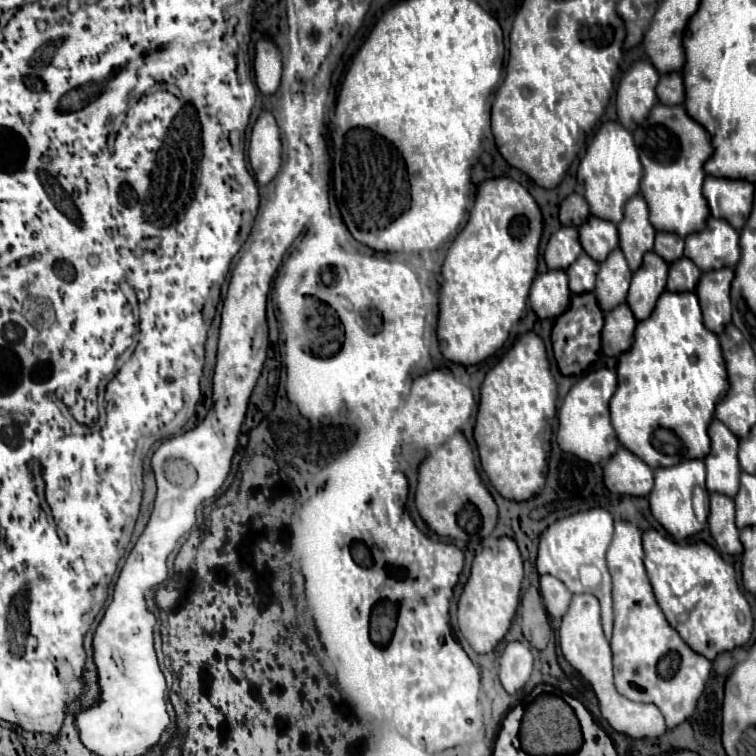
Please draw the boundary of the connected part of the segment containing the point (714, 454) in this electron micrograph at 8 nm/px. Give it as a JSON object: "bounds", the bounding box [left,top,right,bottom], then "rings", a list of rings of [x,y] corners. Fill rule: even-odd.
{"bounds":[705,418,739,496],"rings":[[[717,418],[709,424],[711,452],[705,456],[707,468],[707,490],[725,496],[735,496],[739,490],[739,460],[737,460],[737,436]]]}

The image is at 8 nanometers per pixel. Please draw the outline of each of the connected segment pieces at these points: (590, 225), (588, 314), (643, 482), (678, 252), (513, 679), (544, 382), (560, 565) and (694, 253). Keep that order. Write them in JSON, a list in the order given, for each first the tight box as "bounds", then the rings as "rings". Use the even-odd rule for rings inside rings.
[{"bounds":[579,216,619,262],"rings":[[[589,216],[585,224],[579,226],[579,240],[583,244],[583,250],[595,262],[603,262],[607,254],[619,244],[617,226],[611,224],[609,220],[599,220],[597,216]]]},{"bounds":[553,292,603,376],"rings":[[[591,292],[571,296],[571,304],[567,312],[563,312],[553,326],[553,350],[555,360],[563,376],[581,376],[597,358],[601,346],[601,328],[603,328],[603,312],[597,306],[597,300]]]},{"bounds":[603,446,653,496],"rings":[[[619,446],[619,450],[603,468],[603,482],[615,494],[647,496],[647,492],[651,492],[651,480],[653,468],[625,446]]]},{"bounds":[655,232,683,264],"rings":[[[657,232],[655,236],[655,252],[667,260],[667,264],[673,264],[683,256],[683,238],[673,232]]]},{"bounds":[499,642,533,694],"rings":[[[509,642],[499,658],[499,680],[509,694],[515,694],[529,680],[533,670],[531,648],[523,642]]]},{"bounds":[475,332,557,500],"rings":[[[535,332],[521,336],[513,348],[495,364],[483,384],[479,412],[475,422],[475,440],[481,468],[487,472],[491,486],[507,500],[529,500],[543,484],[551,424],[557,413],[557,384],[549,370],[543,340]]]},{"bounds":[537,508,613,640],"rings":[[[591,508],[585,512],[577,512],[571,516],[565,516],[553,524],[547,526],[547,530],[541,534],[539,540],[539,550],[537,550],[537,572],[539,574],[551,574],[559,578],[571,594],[581,594],[587,592],[581,582],[579,582],[579,566],[581,564],[593,564],[603,572],[603,586],[599,592],[593,592],[595,598],[601,604],[601,622],[603,622],[603,632],[607,640],[611,640],[611,630],[613,630],[613,600],[611,600],[611,578],[607,572],[605,564],[605,554],[609,548],[609,542],[613,538],[613,516],[605,508]]]},{"bounds":[685,216,739,270],"rings":[[[709,216],[701,232],[693,232],[685,238],[685,256],[691,258],[699,270],[719,270],[723,266],[733,268],[739,262],[739,232],[723,218]]]}]

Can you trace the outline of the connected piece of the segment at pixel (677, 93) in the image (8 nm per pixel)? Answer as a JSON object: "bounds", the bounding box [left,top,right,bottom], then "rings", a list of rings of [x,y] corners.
{"bounds":[657,72,685,104],"rings":[[[679,72],[661,74],[661,80],[657,84],[657,98],[661,104],[683,104],[685,88]]]}

